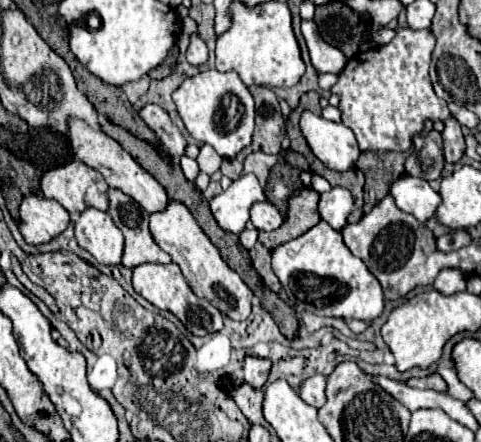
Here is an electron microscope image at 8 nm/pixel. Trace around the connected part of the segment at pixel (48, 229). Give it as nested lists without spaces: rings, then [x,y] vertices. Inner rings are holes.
[[[29,194],[19,204],[19,230],[29,244],[43,244],[59,236],[67,224],[67,210],[53,198]]]

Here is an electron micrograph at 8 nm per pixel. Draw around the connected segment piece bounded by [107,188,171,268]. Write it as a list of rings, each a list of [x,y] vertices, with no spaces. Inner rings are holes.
[[[117,188],[107,190],[109,198],[109,216],[113,218],[115,226],[125,236],[125,248],[123,248],[123,266],[133,268],[143,262],[161,262],[169,264],[171,258],[167,252],[163,252],[151,232],[149,232],[149,212],[141,210],[133,198],[123,194]]]

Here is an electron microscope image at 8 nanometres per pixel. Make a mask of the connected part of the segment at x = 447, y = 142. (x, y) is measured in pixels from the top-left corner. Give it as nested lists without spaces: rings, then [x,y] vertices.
[[[449,116],[443,124],[445,124],[445,130],[441,132],[441,138],[443,138],[443,148],[445,148],[445,160],[457,162],[465,150],[461,124],[453,116]]]

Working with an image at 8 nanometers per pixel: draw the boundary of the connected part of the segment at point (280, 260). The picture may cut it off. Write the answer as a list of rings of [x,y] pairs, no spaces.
[[[325,220],[309,228],[305,234],[279,244],[271,254],[271,266],[283,290],[295,306],[317,316],[357,318],[371,322],[383,312],[383,288],[367,266],[345,246],[341,230],[331,228]]]

